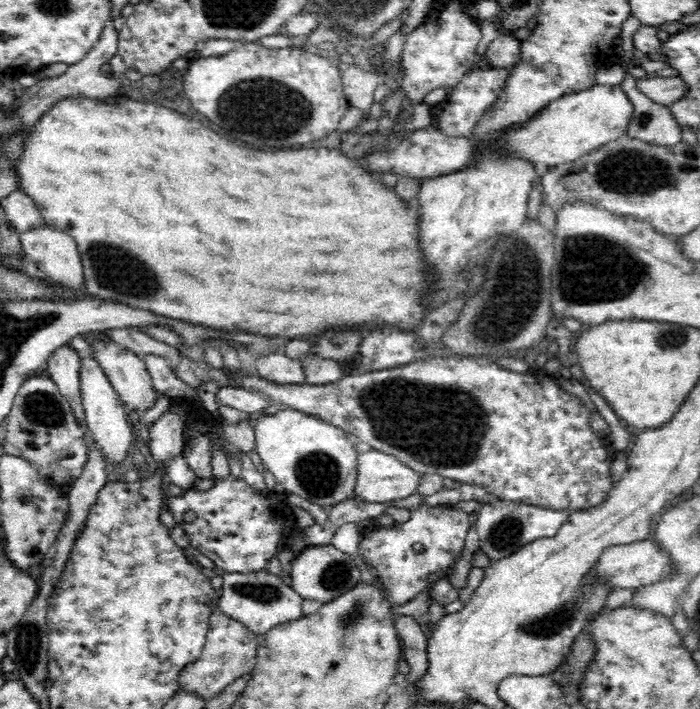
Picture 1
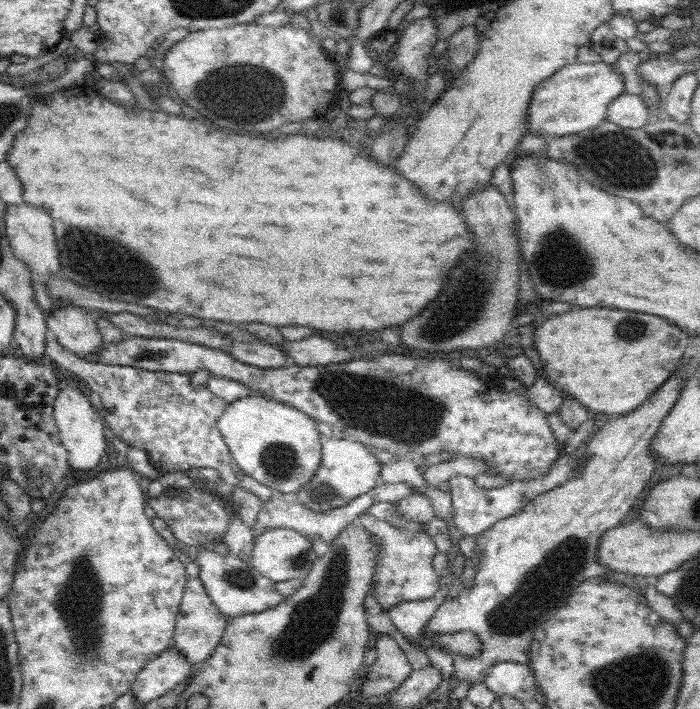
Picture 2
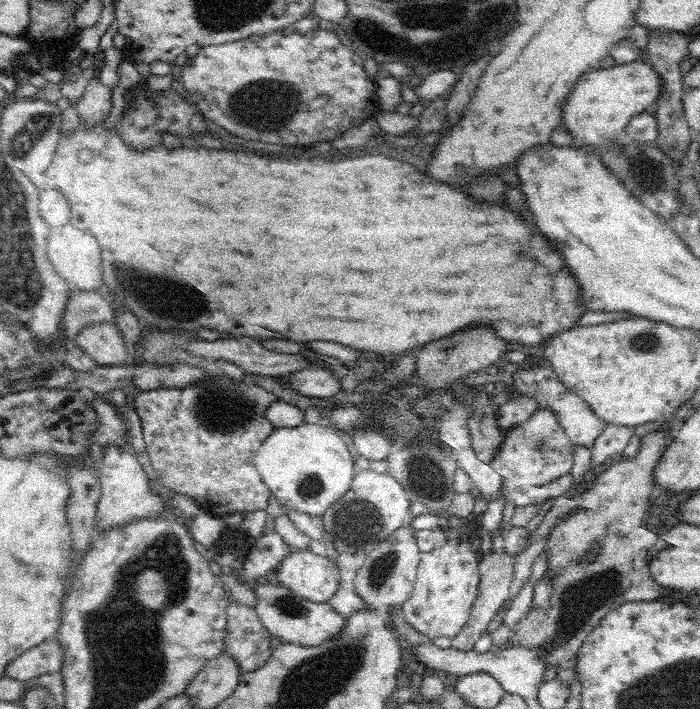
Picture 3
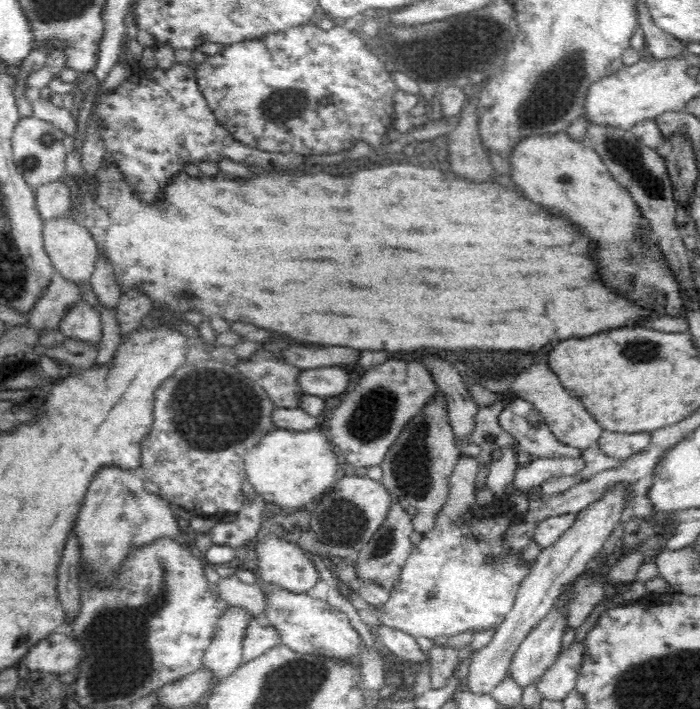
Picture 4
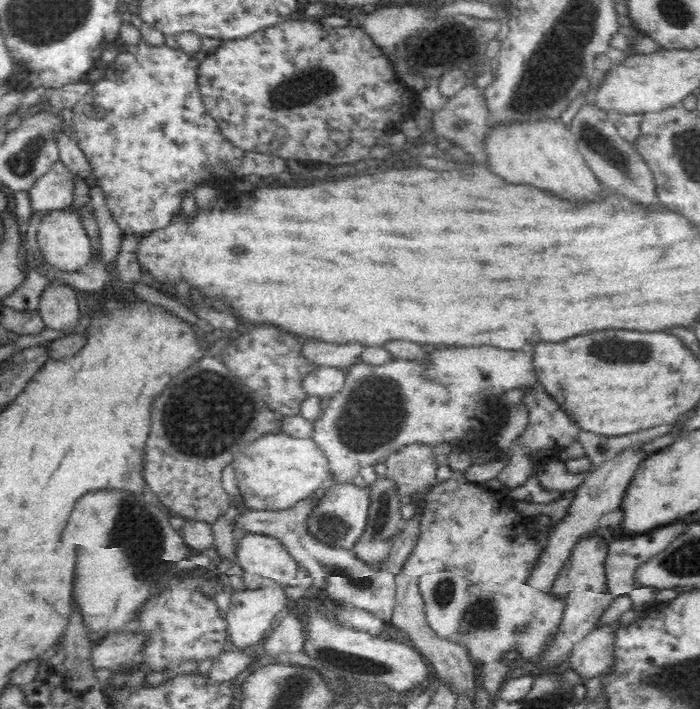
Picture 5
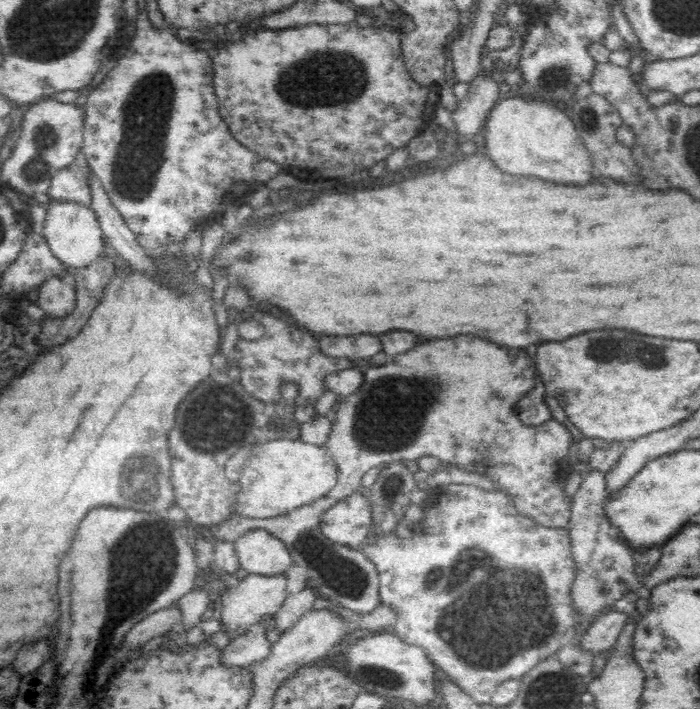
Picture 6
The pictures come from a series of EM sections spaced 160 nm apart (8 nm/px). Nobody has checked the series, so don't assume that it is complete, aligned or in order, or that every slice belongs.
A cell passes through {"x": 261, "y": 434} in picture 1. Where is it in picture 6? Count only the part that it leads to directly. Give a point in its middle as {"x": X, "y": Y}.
{"x": 285, "y": 474}

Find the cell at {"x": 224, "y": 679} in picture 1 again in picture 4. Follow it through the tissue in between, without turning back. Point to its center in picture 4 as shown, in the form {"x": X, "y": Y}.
{"x": 258, "y": 640}

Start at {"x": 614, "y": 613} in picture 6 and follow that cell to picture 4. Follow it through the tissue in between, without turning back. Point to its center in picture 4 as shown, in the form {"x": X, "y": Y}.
{"x": 559, "y": 681}

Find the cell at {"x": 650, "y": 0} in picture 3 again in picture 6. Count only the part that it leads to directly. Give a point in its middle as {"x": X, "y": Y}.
{"x": 679, "y": 5}

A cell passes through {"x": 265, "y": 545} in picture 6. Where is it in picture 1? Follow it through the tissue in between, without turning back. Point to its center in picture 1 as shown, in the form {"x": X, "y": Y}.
{"x": 320, "y": 573}

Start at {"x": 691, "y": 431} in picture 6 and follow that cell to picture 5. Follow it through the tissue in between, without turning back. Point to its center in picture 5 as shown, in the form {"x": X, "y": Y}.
{"x": 605, "y": 490}

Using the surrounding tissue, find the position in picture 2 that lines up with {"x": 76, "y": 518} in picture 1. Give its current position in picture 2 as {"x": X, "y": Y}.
{"x": 45, "y": 499}

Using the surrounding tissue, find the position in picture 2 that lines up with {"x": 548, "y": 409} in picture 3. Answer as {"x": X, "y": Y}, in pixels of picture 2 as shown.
{"x": 527, "y": 399}

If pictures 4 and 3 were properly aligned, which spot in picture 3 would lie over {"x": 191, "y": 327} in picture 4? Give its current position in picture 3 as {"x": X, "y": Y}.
{"x": 200, "y": 332}

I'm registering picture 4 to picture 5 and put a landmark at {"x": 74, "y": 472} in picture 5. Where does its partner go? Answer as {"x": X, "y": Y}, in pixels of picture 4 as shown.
{"x": 83, "y": 473}

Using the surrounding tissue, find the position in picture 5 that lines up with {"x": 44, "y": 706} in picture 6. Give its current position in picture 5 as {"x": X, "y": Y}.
{"x": 53, "y": 707}

